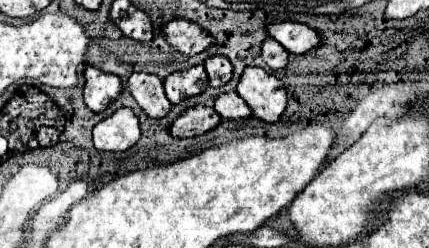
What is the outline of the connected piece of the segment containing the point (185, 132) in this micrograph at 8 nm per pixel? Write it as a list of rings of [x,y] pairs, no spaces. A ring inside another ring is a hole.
[[[196,105],[196,107],[184,109],[178,115],[178,119],[170,125],[168,131],[170,131],[172,137],[196,137],[196,135],[210,131],[220,121],[222,121],[220,115],[212,107]]]

